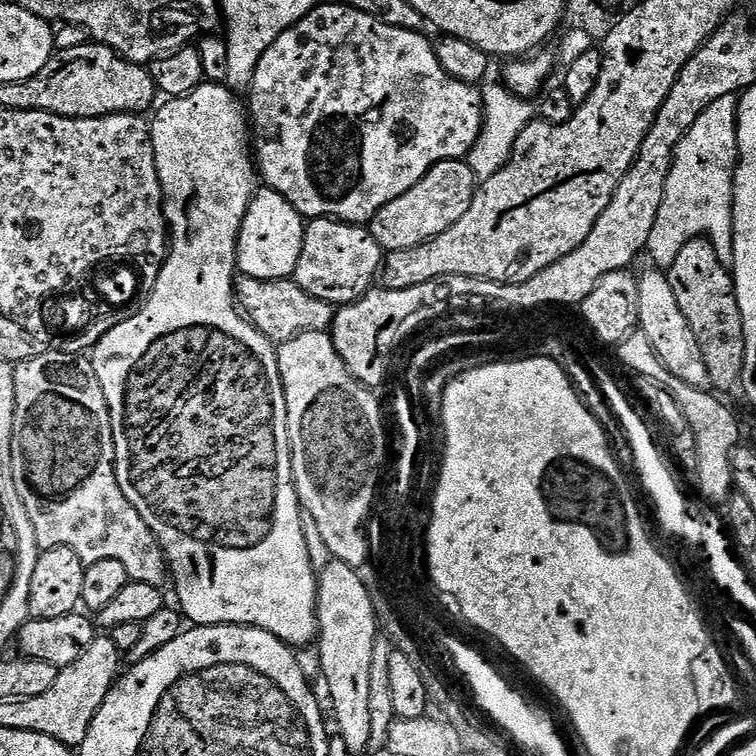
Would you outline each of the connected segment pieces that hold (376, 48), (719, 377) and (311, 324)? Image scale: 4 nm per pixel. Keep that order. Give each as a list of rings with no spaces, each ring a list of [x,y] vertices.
[[[321,2],[314,10],[310,10],[310,14],[306,14],[306,18],[283,32],[274,46],[266,50],[266,54],[262,54],[262,62],[258,62],[254,70],[250,89],[250,128],[254,133],[254,160],[263,183],[282,194],[282,198],[286,198],[286,202],[290,202],[290,206],[294,206],[300,216],[308,220],[326,218],[343,220],[346,224],[367,225],[374,214],[378,214],[378,210],[386,206],[386,202],[394,202],[398,194],[406,194],[406,190],[417,184],[438,162],[463,160],[474,142],[478,142],[478,134],[484,121],[484,97],[481,89],[475,84],[458,82],[458,78],[446,74],[436,57],[433,41],[428,41],[426,37],[424,32],[381,24],[370,14],[362,14],[348,7],[347,3]]]
[[[701,238],[682,246],[678,258],[674,258],[674,266],[666,269],[666,275],[670,290],[674,290],[674,298],[678,298],[678,307],[682,309],[682,314],[686,314],[686,322],[690,322],[694,338],[698,338],[698,346],[702,346],[702,358],[706,362],[706,370],[710,370],[712,388],[717,393],[725,394],[724,392],[740,384],[746,362],[746,334],[742,326],[742,310],[738,310],[736,283],[732,281],[729,265],[720,261],[711,242]]]
[[[240,274],[234,281],[234,295],[241,313],[273,346],[290,342],[298,334],[328,332],[331,329],[333,305],[322,298],[314,298],[314,294],[306,294],[295,279],[259,280]]]

